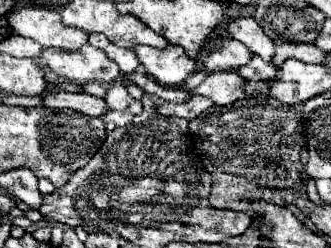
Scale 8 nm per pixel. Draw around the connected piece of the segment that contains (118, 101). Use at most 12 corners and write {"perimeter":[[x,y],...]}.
{"perimeter":[[116,82],[106,90],[110,110],[142,114],[142,102]]}

